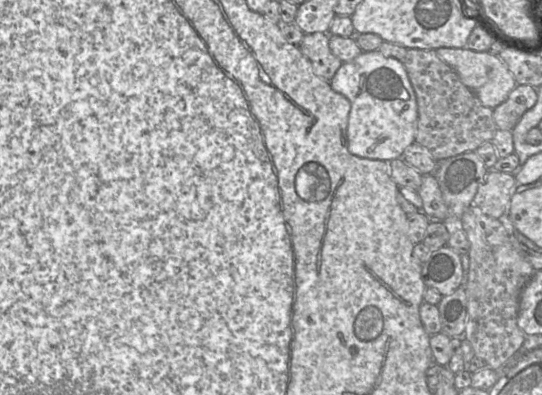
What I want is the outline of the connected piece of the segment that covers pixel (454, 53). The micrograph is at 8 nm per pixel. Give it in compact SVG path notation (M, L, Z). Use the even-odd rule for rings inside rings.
M438 48L435 50L439 58L446 62L459 76L462 83L467 86L489 108L495 108L504 102L509 93L517 85L506 64L499 56L488 51L474 51L464 48Z

